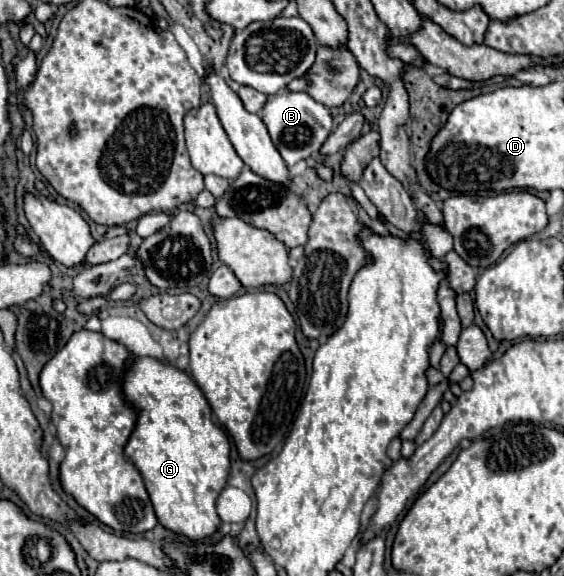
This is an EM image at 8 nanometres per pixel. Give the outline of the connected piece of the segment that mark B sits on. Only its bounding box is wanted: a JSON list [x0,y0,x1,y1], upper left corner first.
[261,91,333,165]

